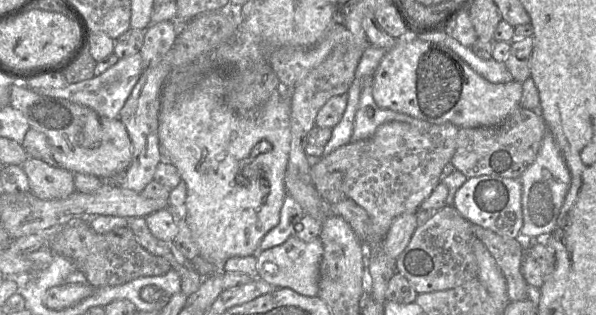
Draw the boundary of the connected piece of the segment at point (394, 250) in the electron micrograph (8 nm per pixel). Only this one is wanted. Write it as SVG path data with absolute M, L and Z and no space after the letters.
M405 213L397 217L382 241L383 252L396 261L409 244L417 227L416 213Z

